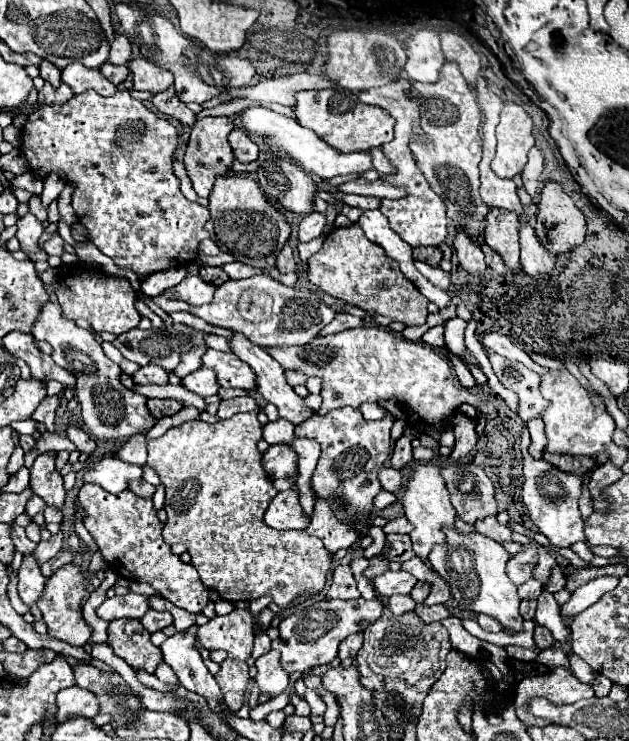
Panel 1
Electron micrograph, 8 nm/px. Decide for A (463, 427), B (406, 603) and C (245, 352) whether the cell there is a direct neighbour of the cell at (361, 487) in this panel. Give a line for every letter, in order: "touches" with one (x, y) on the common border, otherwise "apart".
A: apart
B: apart
C: touches (303, 421)

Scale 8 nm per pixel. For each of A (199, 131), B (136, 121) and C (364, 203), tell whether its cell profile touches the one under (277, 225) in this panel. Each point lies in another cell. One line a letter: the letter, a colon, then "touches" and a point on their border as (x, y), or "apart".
A: touches (214, 182)
B: touches (207, 222)
C: apart

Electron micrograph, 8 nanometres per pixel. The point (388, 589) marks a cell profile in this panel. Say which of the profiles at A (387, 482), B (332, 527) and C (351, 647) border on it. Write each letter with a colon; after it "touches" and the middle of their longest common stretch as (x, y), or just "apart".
A: apart
B: apart
C: apart

